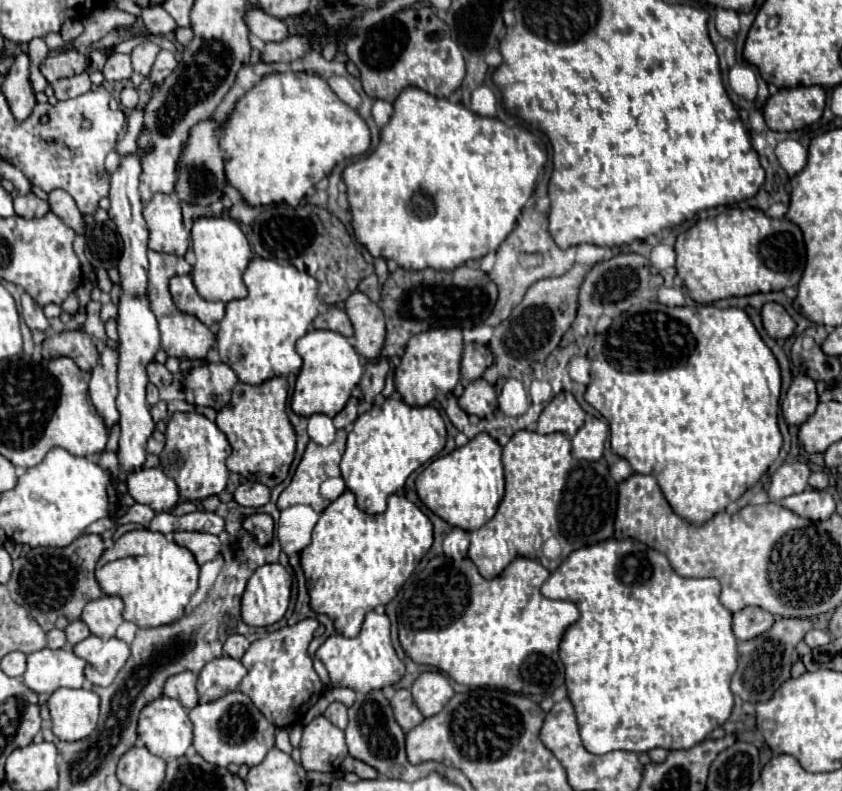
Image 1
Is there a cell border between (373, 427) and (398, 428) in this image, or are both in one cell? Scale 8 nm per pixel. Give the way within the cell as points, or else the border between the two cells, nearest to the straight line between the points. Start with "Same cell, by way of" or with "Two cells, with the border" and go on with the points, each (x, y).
Same cell, by way of (385, 424)

